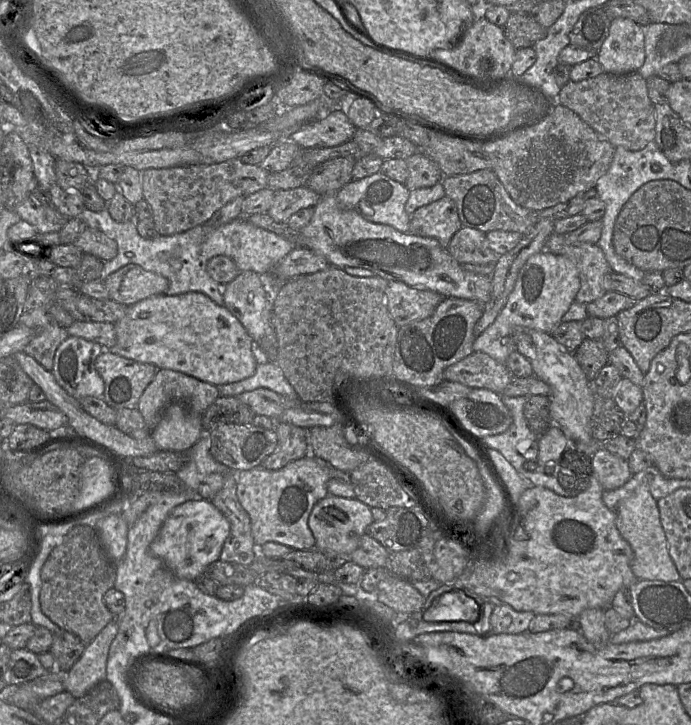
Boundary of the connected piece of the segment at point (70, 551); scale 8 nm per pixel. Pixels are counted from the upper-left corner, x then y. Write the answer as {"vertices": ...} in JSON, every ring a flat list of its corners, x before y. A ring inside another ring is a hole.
{"vertices":[[74,526,48,556,41,570,41,610,61,629,77,635,86,645,115,617,103,596,114,587,116,564,106,553,95,527]]}

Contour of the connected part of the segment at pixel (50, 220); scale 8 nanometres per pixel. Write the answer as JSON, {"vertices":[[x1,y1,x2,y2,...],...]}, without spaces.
{"vertices":[[30,197,25,198,13,209,21,220,34,226,40,233,59,232,68,217,62,215,54,206,41,206]]}

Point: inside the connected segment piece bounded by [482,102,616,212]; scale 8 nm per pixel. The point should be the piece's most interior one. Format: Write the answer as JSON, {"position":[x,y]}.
{"position":[550,162]}

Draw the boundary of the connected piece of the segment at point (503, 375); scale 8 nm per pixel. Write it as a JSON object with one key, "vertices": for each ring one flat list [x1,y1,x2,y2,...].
{"vertices":[[473,352,443,372,445,381,459,382,472,389,488,389,500,395,513,378,505,364,484,352]]}

